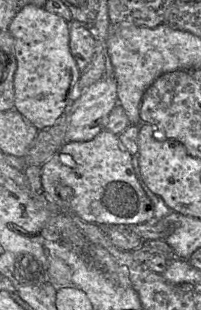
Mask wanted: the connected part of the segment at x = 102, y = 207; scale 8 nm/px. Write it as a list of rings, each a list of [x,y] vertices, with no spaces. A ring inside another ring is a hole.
[[[102,130],[92,140],[66,142],[41,166],[43,193],[61,211],[97,225],[133,226],[152,222],[154,206],[143,191],[132,166],[132,155],[118,135]],[[61,187],[70,187],[69,201],[60,197]]]

